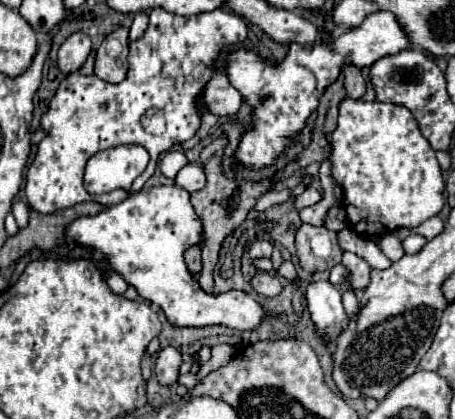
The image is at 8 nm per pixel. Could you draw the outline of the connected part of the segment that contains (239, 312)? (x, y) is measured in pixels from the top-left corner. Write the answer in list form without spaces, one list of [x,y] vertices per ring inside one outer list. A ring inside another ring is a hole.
[[[173,183],[173,185],[157,185],[157,187],[151,187],[149,191],[137,191],[137,193],[129,191],[127,199],[123,199],[121,203],[115,203],[93,217],[89,215],[89,217],[75,219],[71,225],[65,227],[65,241],[73,241],[81,249],[93,249],[97,257],[101,255],[103,259],[107,259],[109,267],[103,273],[107,277],[113,273],[123,275],[123,279],[129,285],[133,285],[143,299],[151,301],[153,305],[159,305],[173,325],[179,325],[179,327],[225,325],[235,331],[257,329],[269,311],[261,307],[247,291],[233,289],[219,295],[205,293],[199,287],[199,283],[193,279],[193,275],[187,271],[183,253],[201,241],[201,231],[203,231],[203,225],[201,225],[201,219],[195,215],[193,205],[189,203],[189,193]]]

